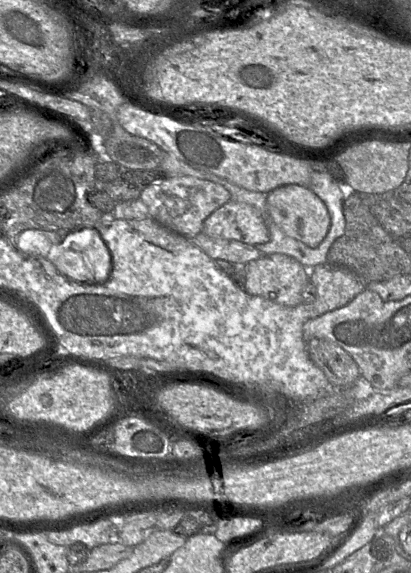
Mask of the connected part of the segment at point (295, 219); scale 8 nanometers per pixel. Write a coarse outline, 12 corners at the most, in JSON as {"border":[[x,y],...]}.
{"border":[[298,184],[267,193],[270,218],[316,248],[330,228],[323,201]]}

